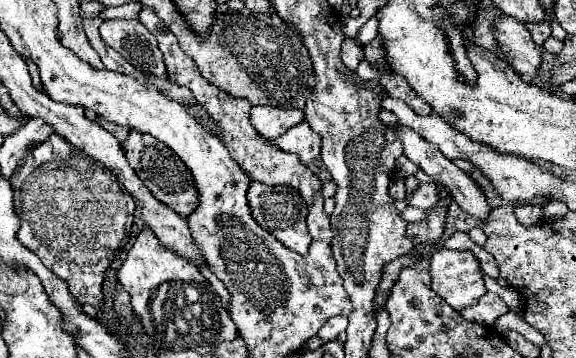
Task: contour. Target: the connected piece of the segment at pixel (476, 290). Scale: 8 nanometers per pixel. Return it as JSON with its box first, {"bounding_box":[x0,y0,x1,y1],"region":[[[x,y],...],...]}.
{"bounding_box":[429,248,487,312],"region":[[[439,248],[431,256],[429,274],[431,290],[457,312],[475,304],[487,292],[483,272],[473,252]]]}

